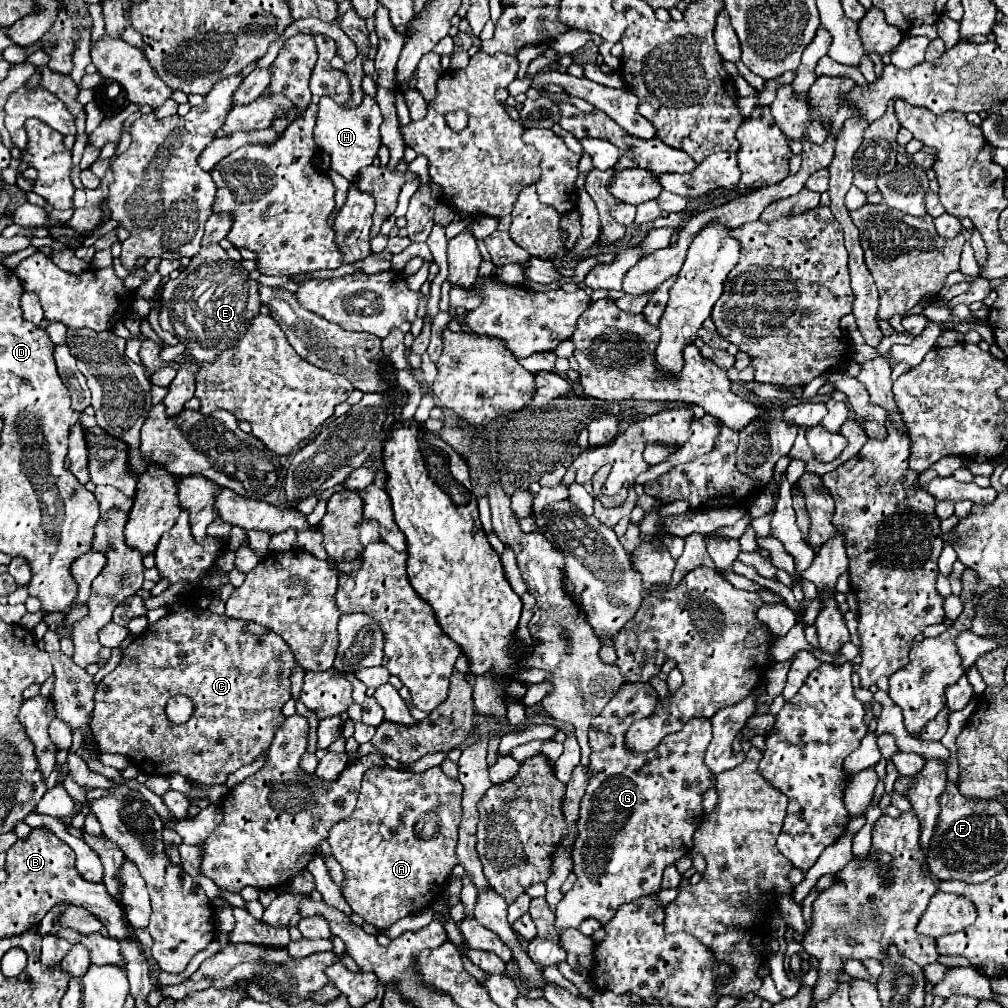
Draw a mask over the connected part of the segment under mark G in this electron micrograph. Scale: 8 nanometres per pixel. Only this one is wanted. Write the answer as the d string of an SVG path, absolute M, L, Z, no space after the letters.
M624 682L622 688L612 696L612 700L602 708L602 712L590 724L590 764L588 764L588 788L580 804L578 818L578 838L572 848L576 884L570 892L564 894L566 904L556 906L554 928L558 936L568 928L578 928L582 920L596 918L600 924L608 924L614 912L640 896L658 894L662 872L668 864L674 864L686 856L692 848L692 834L698 828L704 810L702 794L712 784L710 770L704 764L704 752L712 740L712 724L708 718L688 720L686 726L666 736L660 746L648 754L630 754L624 746L624 734L634 720L642 720L654 712L658 702L656 690L646 682Z

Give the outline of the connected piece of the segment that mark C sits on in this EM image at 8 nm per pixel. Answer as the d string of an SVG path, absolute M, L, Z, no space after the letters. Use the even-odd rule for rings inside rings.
M190 610L168 612L156 624L148 626L144 634L122 650L120 664L100 682L94 694L94 718L90 726L100 752L126 756L148 776L180 774L188 782L202 786L224 784L228 774L252 764L270 746L276 728L284 722L282 706L290 700L290 674L296 662L282 636L274 632L254 636L244 626L242 620L208 610L198 616ZM176 694L184 694L194 702L192 718L180 726L172 724L164 714L166 700Z

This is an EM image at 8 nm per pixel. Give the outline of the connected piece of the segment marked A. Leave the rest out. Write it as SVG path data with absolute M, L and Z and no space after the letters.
M376 766L364 774L356 810L338 822L330 830L328 838L334 858L344 868L346 880L342 894L354 914L358 914L366 924L384 930L412 912L430 908L436 898L442 896L446 880L450 878L452 868L458 864L454 848L458 842L458 824L462 820L460 802L462 784L456 778L448 778L440 766L420 774Z

